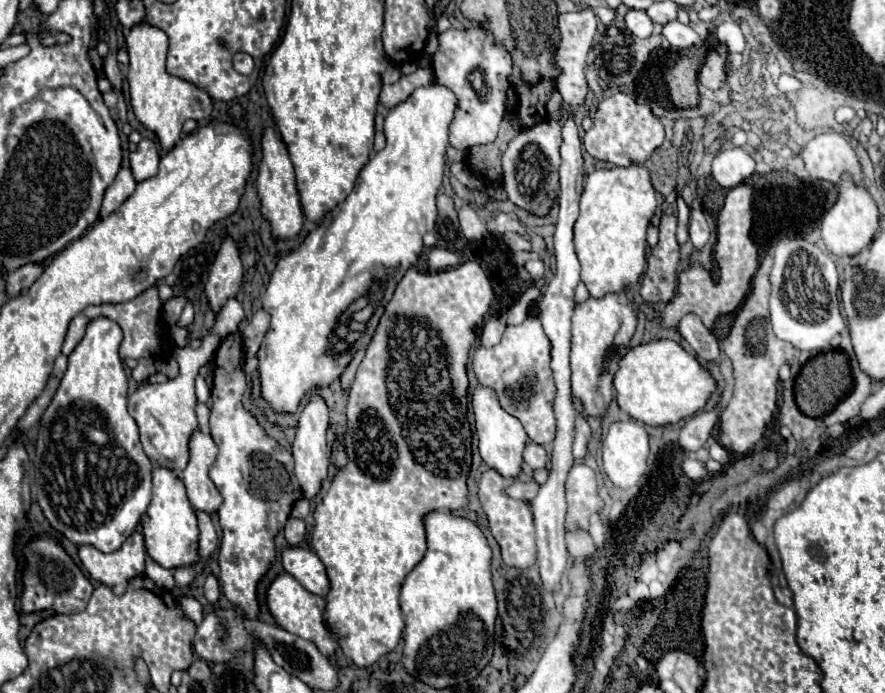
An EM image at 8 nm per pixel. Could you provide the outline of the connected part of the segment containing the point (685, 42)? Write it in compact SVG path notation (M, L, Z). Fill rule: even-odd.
M680 21L666 23L662 27L662 35L668 39L670 45L674 45L678 49L688 49L688 47L702 43L702 37L690 25L682 25Z

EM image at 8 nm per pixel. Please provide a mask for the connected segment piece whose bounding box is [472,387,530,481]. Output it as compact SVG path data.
M478 387L474 391L472 397L472 405L474 405L474 415L476 415L476 433L478 433L478 447L480 447L480 455L484 459L484 463L494 469L496 473L500 473L506 479L512 481L520 481L520 473L522 473L522 453L524 447L528 445L528 435L522 429L520 421L512 415L508 415L498 403L496 403L496 395L492 395L492 391L488 391L486 387Z

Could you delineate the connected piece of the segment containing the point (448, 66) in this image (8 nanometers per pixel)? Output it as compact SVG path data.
M448 29L438 33L438 49L432 57L436 81L452 89L458 97L458 109L450 127L450 145L458 151L468 151L476 145L486 145L496 139L498 125L506 111L508 75L512 73L512 59L508 51L496 45L488 31L476 29Z

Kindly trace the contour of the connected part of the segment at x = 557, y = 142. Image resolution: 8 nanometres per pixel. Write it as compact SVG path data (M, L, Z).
M546 119L540 125L534 125L530 129L524 129L518 137L514 137L508 145L508 149L502 155L502 169L504 169L504 189L508 193L508 199L536 215L544 217L550 213L552 205L556 203L560 195L560 145L562 145L562 127L560 123Z

